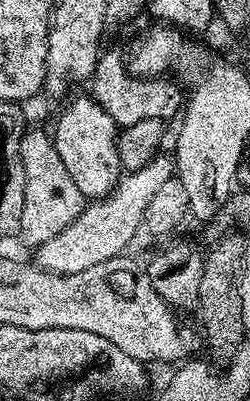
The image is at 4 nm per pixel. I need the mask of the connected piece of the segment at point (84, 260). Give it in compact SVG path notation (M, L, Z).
M156 154L145 168L124 173L107 197L84 205L79 219L69 224L65 232L59 232L53 236L53 240L38 246L34 251L34 265L48 274L76 274L85 272L85 268L93 268L93 264L120 257L126 251L123 249L134 240L135 233L144 225L146 209L152 203L153 196L167 180L176 177L174 161L168 155L167 159L165 154Z

